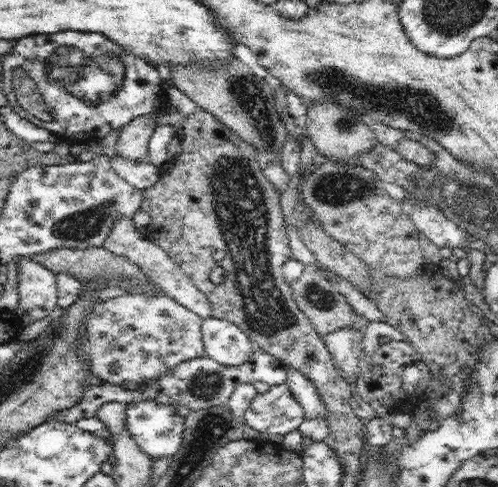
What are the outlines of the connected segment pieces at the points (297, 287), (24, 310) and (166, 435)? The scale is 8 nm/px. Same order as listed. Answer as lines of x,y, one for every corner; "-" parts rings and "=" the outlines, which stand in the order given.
306,266
304,276
300,276
293,283
291,290
293,291
296,304
298,304
300,311
310,319
312,326
321,336
327,335
342,327
365,327
368,324
369,321
364,316
358,315
352,310
346,298
339,293
336,284
328,281
318,268
=
18,258
19,304
14,310
24,316
25,323
33,323
57,309
58,294
56,274
32,258
=
155,400
126,403
126,429
136,439
138,447
152,459
174,456
183,441
185,418
176,413
175,407

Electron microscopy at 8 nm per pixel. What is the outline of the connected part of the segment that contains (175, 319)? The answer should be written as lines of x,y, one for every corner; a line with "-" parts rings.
126,293
106,302
96,302
85,316
85,335
79,346
79,354
88,361
90,371
102,380
123,386
124,382
148,384
164,376
168,370
188,360
204,357
204,343
201,335
202,318
182,304
176,303
164,293
144,295

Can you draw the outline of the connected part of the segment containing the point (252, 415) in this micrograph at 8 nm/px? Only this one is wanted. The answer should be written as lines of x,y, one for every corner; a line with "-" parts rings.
286,383
271,386
268,391
264,393
257,393
243,417
247,425
250,428
256,429
258,432
282,434
282,436
288,434
288,432
292,432
292,430
296,430
296,428
306,420
303,408
294,398
292,391

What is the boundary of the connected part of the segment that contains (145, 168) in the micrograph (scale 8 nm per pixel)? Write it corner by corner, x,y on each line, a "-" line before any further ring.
117,152
110,154
110,166
128,184
144,191
162,180
162,170
152,163
140,160
132,161
119,156

